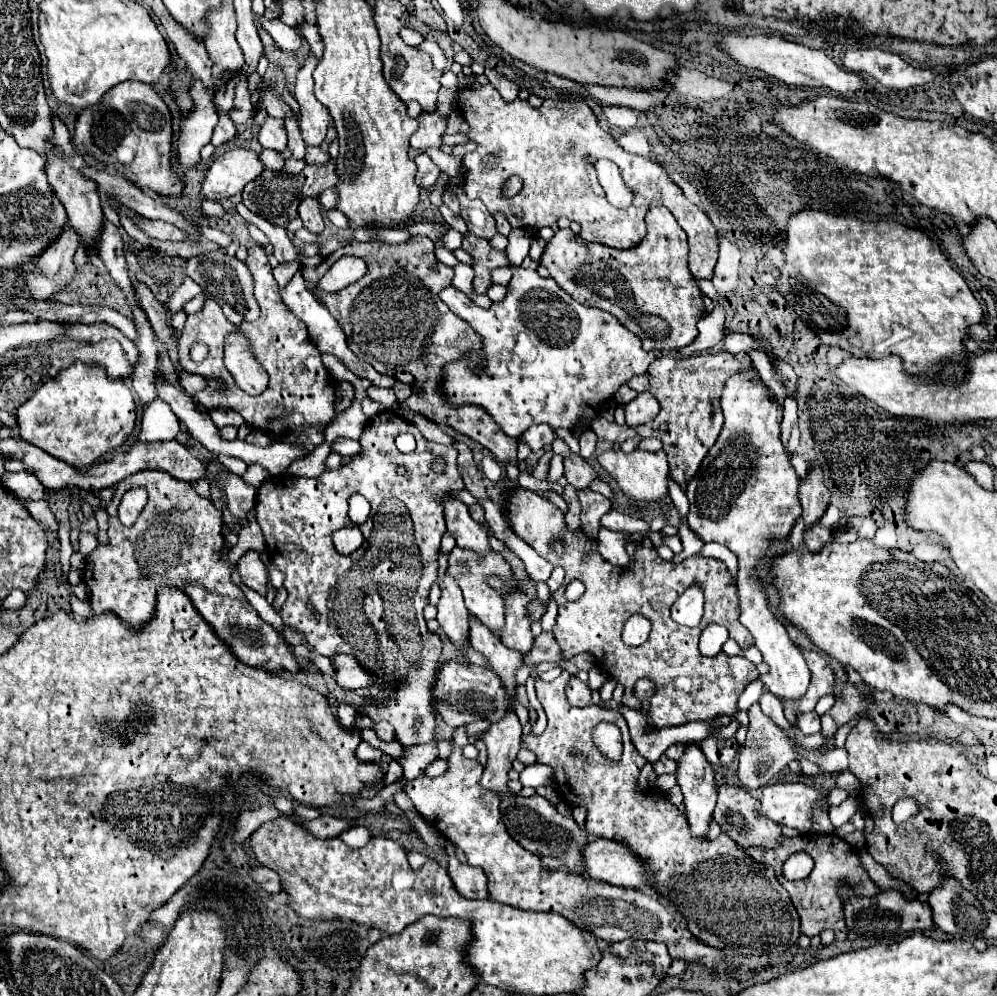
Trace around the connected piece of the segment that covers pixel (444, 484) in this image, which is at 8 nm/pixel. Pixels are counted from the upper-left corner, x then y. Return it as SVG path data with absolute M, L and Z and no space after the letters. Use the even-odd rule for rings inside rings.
M384 410L384 412L380 412L380 414L376 414L374 418L368 420L368 426L364 428L364 434L360 436L360 444L362 444L362 448L364 448L364 454L358 454L356 458L352 458L350 462L346 462L344 466L340 466L340 468L336 468L336 470L326 470L320 478L298 478L298 476L292 476L292 474L280 474L280 478L272 478L272 476L270 476L270 478L258 488L256 520L258 520L258 524L260 524L262 532L264 532L264 538L266 538L266 552L268 552L268 556L272 556L274 564L278 566L278 570L280 570L282 574L286 574L286 578L284 578L284 588L288 590L288 598L286 598L286 604L284 604L282 610L280 610L280 616L282 616L284 626L288 626L288 628L300 632L300 634L306 638L306 648L308 648L312 654L322 654L322 656L324 656L324 654L340 654L340 652L344 652L344 654L354 656L366 672L368 672L368 666L378 666L378 674L384 674L384 678L388 678L388 682L384 682L384 684L392 684L392 692L390 692L384 700L376 700L376 698L370 698L370 694L366 694L364 700L362 700L362 704L358 706L358 712L360 712L360 714L366 714L372 722L382 722L382 720L390 722L390 724L394 726L394 732L396 732L394 738L396 738L396 742L400 742L402 746L424 744L424 742L438 744L438 734L436 734L438 724L436 724L436 710L434 710L434 694L432 694L432 692L434 692L434 686L436 686L436 676L438 676L438 672L440 672L440 668L442 668L442 662L440 662L442 640L440 640L440 636L438 636L436 632L432 634L432 632L428 630L426 620L424 620L424 616L422 616L422 610L424 610L424 606L428 604L430 588L432 588L432 584L434 584L436 578L438 578L440 540L442 540L442 536L444 536L444 532L446 532L444 510L442 510L442 506L440 506L440 498L442 498L442 496L448 496L448 490L452 490L452 488L454 488L454 490L462 490L462 488L464 488L462 478L460 478L460 474L458 474L458 468L456 468L456 454L458 454L458 452L456 452L452 446L442 446L442 444L428 442L428 440L418 432L418 428L416 428L412 422L404 420L402 416L398 416L398 414L392 412L392 410ZM402 432L410 432L410 434L416 438L416 444L418 444L418 446L416 446L416 450L414 450L412 454L402 454L402 452L398 452L398 448L396 448L396 444L394 444L394 438L396 438L398 434L402 434ZM436 458L444 458L444 460L446 460L446 470L444 470L442 474L436 474L436 472L432 470L432 462L434 462ZM400 464L404 464L406 470L408 470L404 476L398 476L398 474L396 474L396 466L400 466ZM352 492L360 492L362 496L366 496L366 500L368 500L370 506L372 506L372 512L370 512L370 518L368 518L362 526L358 526L358 528L362 530L362 534L364 534L364 538L366 538L364 546L358 548L356 552L348 554L348 556L342 556L342 554L336 552L336 548L334 548L334 544L332 544L330 538L332 538L332 532L334 532L334 530L340 530L340 528L346 528L346 526L354 526L354 524L350 522L350 518L348 518L348 496L350 496ZM416 718L422 720L420 730L414 730Z

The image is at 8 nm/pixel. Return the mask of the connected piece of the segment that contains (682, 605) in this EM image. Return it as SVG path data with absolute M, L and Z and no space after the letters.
M690 586L672 606L672 618L674 622L682 626L698 626L702 618L702 606L704 606L704 594L698 586Z

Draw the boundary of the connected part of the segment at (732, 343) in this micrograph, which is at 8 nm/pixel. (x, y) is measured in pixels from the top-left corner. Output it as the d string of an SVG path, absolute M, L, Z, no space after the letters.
M730 332L724 336L724 348L732 354L738 354L738 352L750 352L750 350L762 350L752 336L748 334L740 334L740 332Z

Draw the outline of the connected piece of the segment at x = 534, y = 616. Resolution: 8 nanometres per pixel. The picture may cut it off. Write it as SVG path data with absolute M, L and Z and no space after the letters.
M534 598L534 600L528 602L526 610L528 610L530 622L540 622L540 618L542 618L544 612L546 612L546 602L542 602L540 598Z

